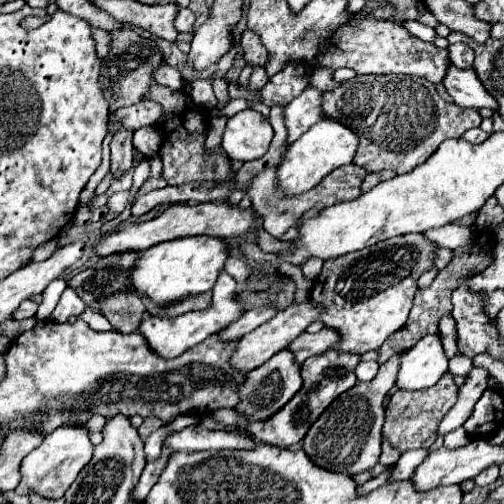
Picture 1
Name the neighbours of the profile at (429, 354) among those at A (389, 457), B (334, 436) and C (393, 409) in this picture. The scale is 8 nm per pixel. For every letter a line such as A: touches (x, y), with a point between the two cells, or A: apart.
A: apart
B: touches (399, 368)
C: touches (426, 387)

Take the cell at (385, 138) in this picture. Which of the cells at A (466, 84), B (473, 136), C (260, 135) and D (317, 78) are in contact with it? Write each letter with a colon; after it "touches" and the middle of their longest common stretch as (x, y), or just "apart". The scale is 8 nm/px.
A: touches (465, 107)
B: touches (468, 129)
C: apart
D: touches (332, 89)

